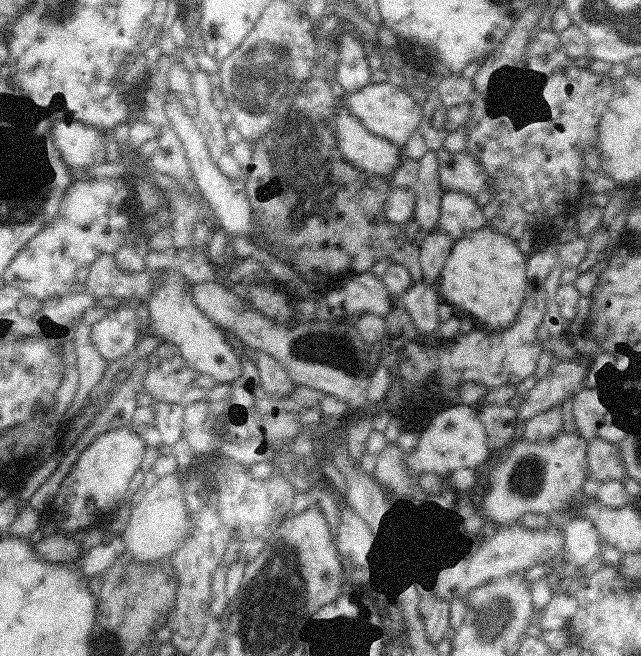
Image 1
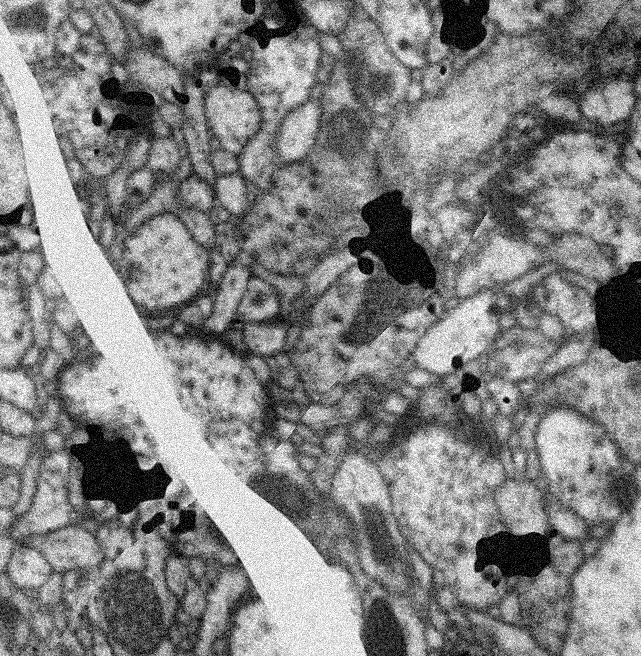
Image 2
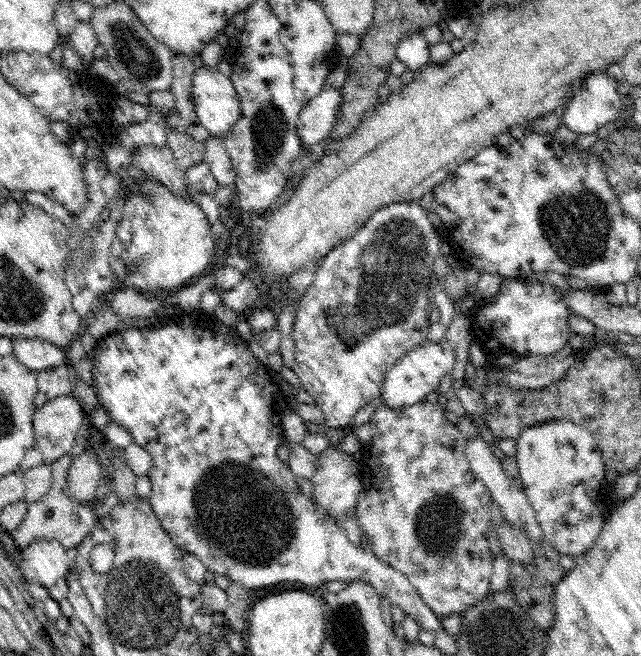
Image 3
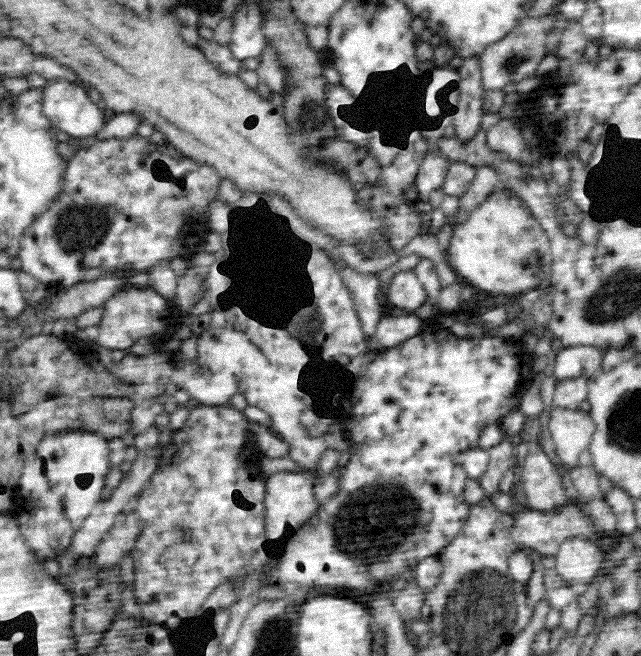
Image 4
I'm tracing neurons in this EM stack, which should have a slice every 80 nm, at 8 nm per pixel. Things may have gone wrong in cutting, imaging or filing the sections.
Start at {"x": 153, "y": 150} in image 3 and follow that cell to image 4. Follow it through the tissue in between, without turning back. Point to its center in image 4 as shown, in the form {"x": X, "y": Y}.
{"x": 485, "y": 178}

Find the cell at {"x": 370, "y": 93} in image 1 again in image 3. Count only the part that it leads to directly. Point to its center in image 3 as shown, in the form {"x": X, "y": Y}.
{"x": 217, "y": 107}

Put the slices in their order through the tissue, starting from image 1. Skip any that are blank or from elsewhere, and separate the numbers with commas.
1, 2, 4, 3

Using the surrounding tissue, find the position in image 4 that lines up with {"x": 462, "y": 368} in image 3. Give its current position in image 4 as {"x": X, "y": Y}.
{"x": 196, "y": 363}

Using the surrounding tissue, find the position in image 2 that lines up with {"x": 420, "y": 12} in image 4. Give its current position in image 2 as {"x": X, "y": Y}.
{"x": 237, "y": 24}

